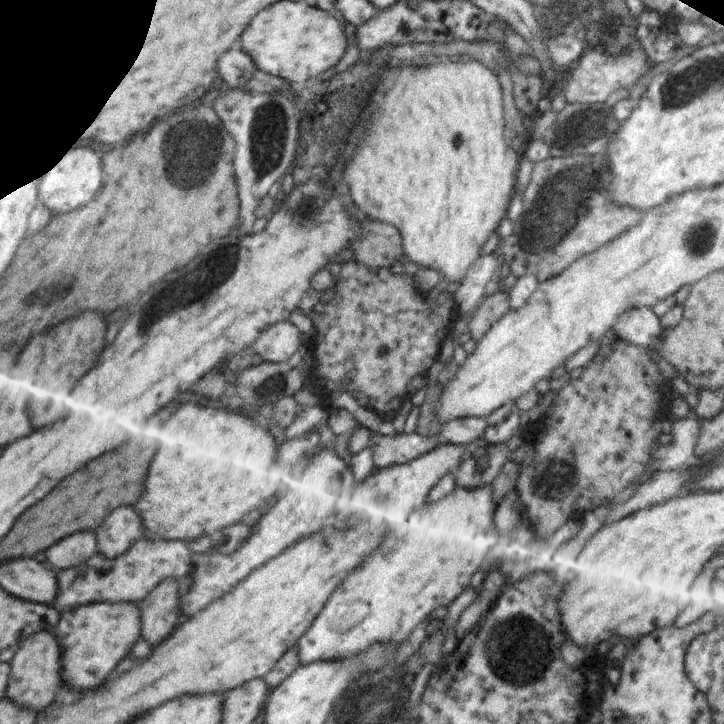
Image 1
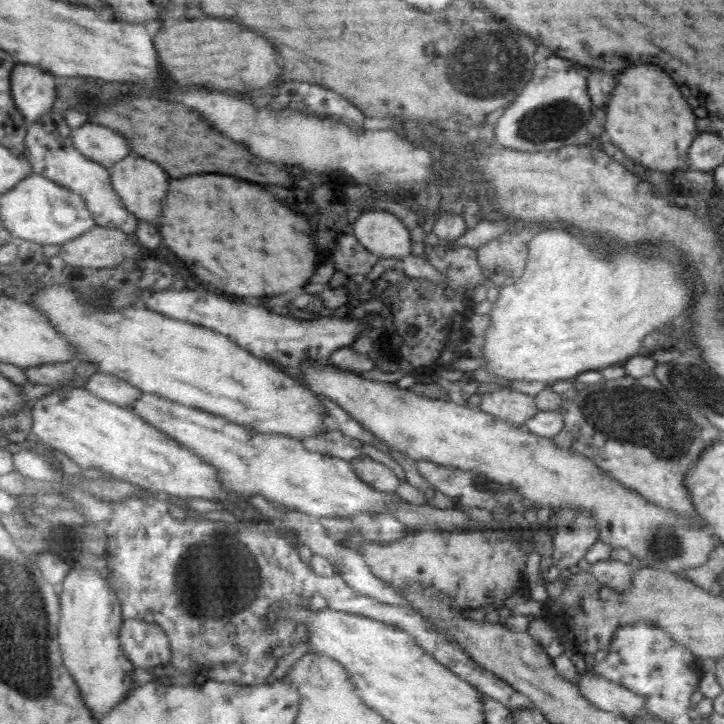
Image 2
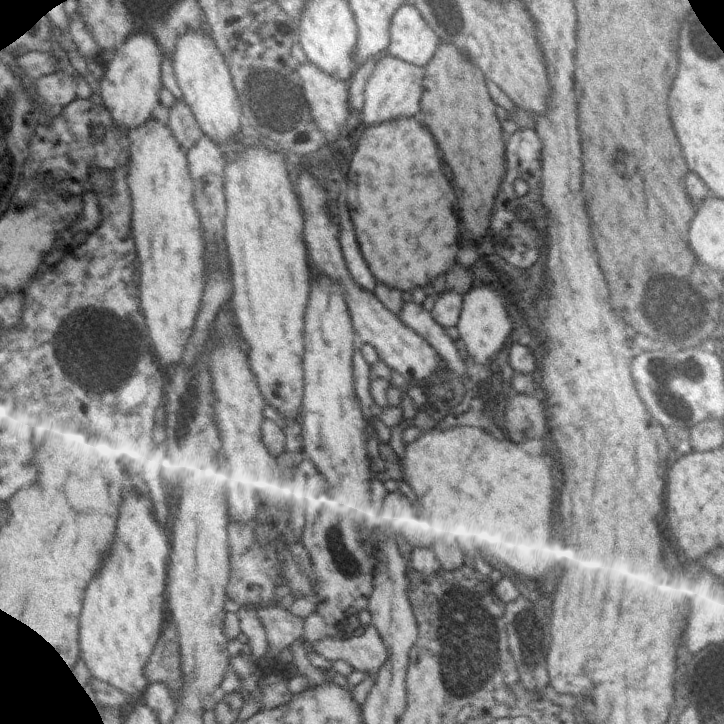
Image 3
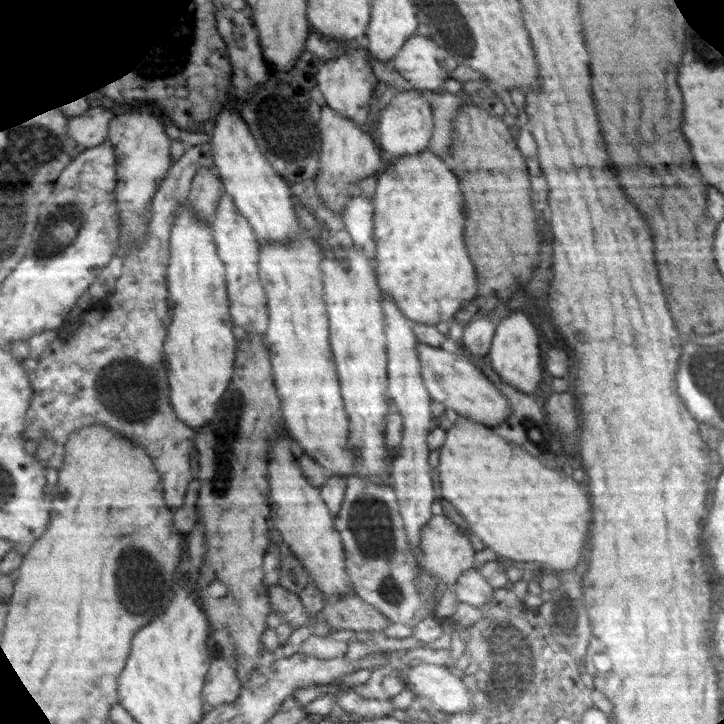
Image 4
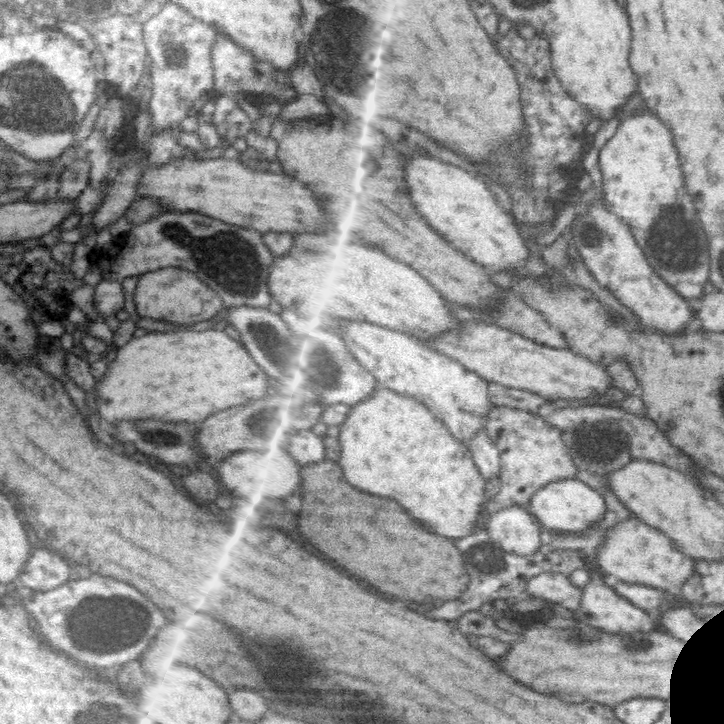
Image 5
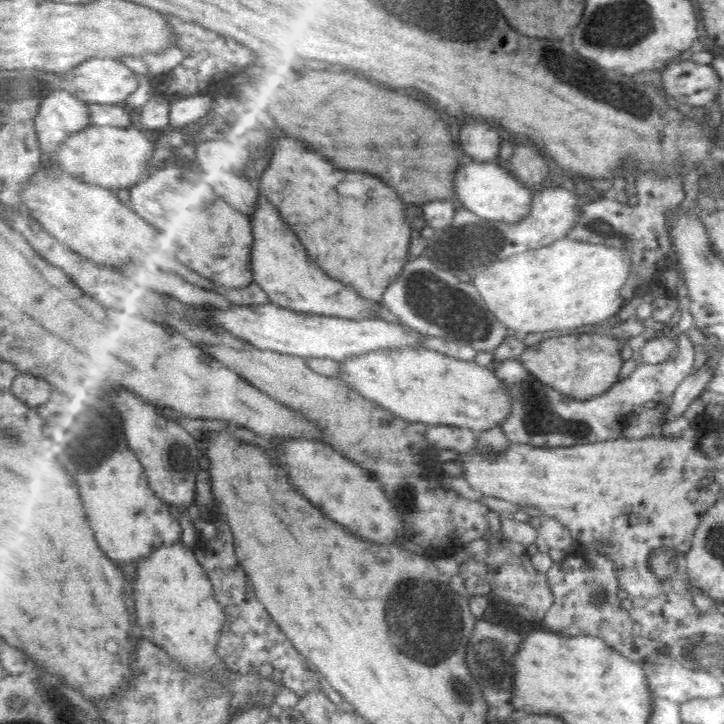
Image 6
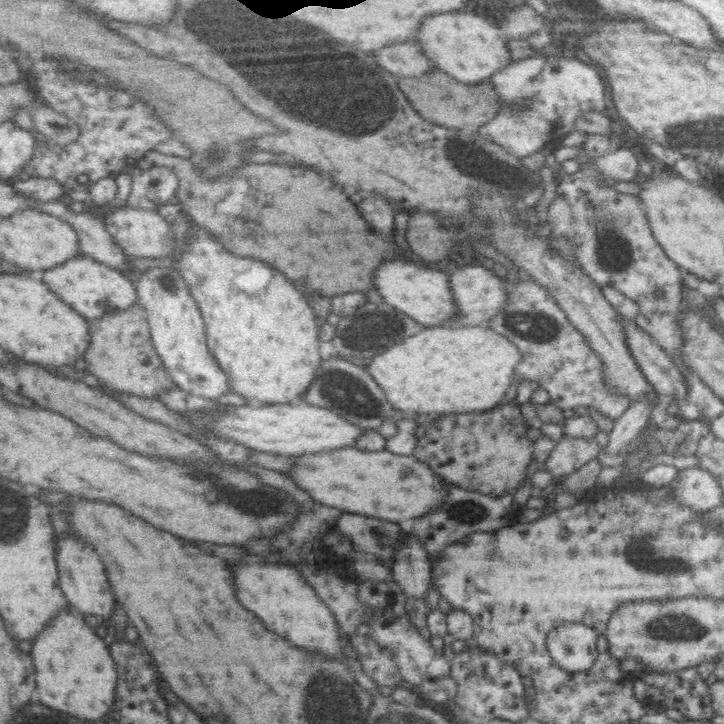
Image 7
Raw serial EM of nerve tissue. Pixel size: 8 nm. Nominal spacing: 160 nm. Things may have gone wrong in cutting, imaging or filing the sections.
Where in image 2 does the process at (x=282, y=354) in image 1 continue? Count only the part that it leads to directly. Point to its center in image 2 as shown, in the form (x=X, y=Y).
(x=382, y=234)

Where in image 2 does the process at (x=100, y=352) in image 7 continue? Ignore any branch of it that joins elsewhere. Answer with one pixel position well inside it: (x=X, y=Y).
(x=104, y=247)

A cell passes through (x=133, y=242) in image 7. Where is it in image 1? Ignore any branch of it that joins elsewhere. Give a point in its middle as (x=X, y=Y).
(x=121, y=530)

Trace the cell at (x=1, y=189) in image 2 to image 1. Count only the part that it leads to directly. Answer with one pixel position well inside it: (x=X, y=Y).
(x=37, y=668)

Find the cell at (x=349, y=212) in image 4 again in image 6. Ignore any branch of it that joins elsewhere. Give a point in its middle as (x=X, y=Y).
(x=241, y=193)

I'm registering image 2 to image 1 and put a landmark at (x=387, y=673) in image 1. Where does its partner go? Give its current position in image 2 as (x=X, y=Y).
(x=132, y=477)

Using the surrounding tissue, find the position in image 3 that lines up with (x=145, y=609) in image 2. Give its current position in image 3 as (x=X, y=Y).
(x=31, y=306)

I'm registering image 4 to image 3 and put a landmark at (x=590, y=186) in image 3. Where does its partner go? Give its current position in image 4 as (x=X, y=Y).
(x=608, y=193)

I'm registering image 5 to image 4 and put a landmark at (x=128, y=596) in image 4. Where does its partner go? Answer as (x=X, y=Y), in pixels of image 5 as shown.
(x=346, y=29)

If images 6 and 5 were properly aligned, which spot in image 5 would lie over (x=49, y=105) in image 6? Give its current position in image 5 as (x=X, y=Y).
(x=670, y=604)

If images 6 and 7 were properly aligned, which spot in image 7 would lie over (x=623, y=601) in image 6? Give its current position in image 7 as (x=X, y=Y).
(x=531, y=687)

